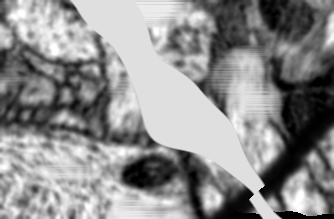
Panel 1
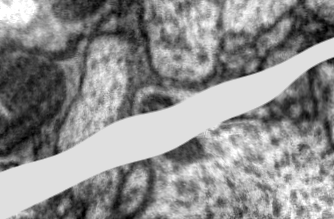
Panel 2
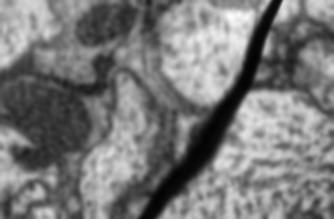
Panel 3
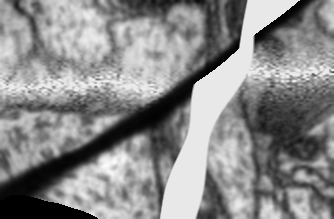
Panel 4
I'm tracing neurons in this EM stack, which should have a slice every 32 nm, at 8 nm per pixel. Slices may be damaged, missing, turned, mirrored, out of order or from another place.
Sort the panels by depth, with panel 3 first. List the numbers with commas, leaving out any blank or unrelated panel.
3, 4, 2, 1

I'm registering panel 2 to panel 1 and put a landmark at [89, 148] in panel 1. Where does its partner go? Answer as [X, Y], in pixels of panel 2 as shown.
[228, 129]

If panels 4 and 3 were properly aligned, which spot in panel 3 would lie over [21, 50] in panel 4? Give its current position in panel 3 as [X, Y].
[318, 17]

